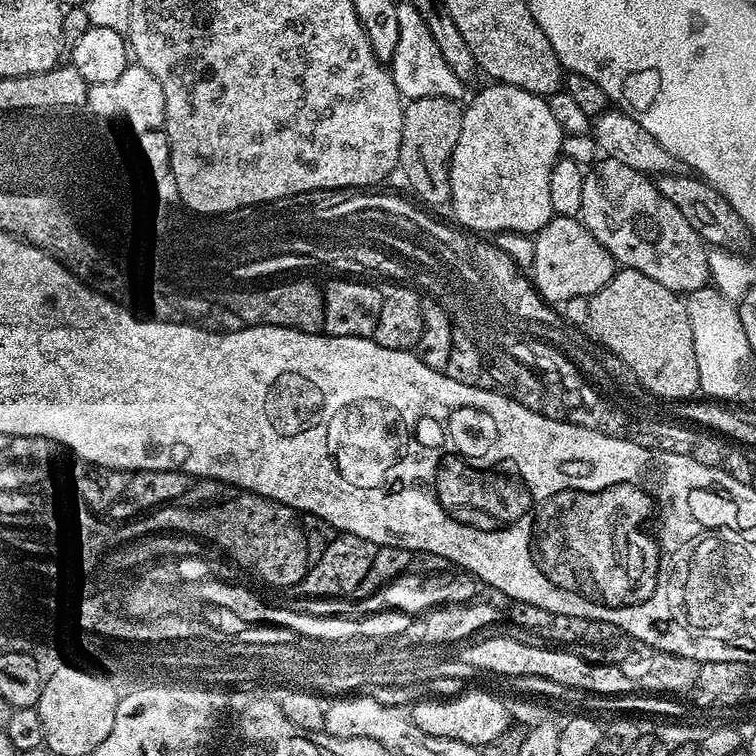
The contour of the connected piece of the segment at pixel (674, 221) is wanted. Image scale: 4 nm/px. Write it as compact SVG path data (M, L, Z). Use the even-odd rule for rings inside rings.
M601 159L601 164L593 172L589 171L584 178L582 198L580 199L579 219L596 241L616 259L617 265L633 268L646 278L654 278L654 282L662 282L666 290L677 294L696 292L709 283L708 252L700 233L696 232L682 218L682 213L674 202L662 198L655 183L644 173L630 170L630 166L622 166L622 162Z

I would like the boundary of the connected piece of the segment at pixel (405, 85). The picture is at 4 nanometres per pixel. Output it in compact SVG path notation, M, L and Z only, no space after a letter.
M410 2L397 3L398 10L398 50L390 61L390 71L398 86L401 97L417 100L427 96L445 96L451 100L463 97L465 81L459 80L450 70L446 58L442 58L442 50L438 50L438 42L434 42L434 34L424 21L424 14Z

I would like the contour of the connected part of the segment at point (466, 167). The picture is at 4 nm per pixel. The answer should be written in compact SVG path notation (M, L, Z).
M492 82L464 108L461 134L448 167L451 188L450 207L456 211L455 223L469 233L519 232L535 234L548 225L554 213L550 206L550 174L561 155L564 132L552 113L549 101L516 85Z

